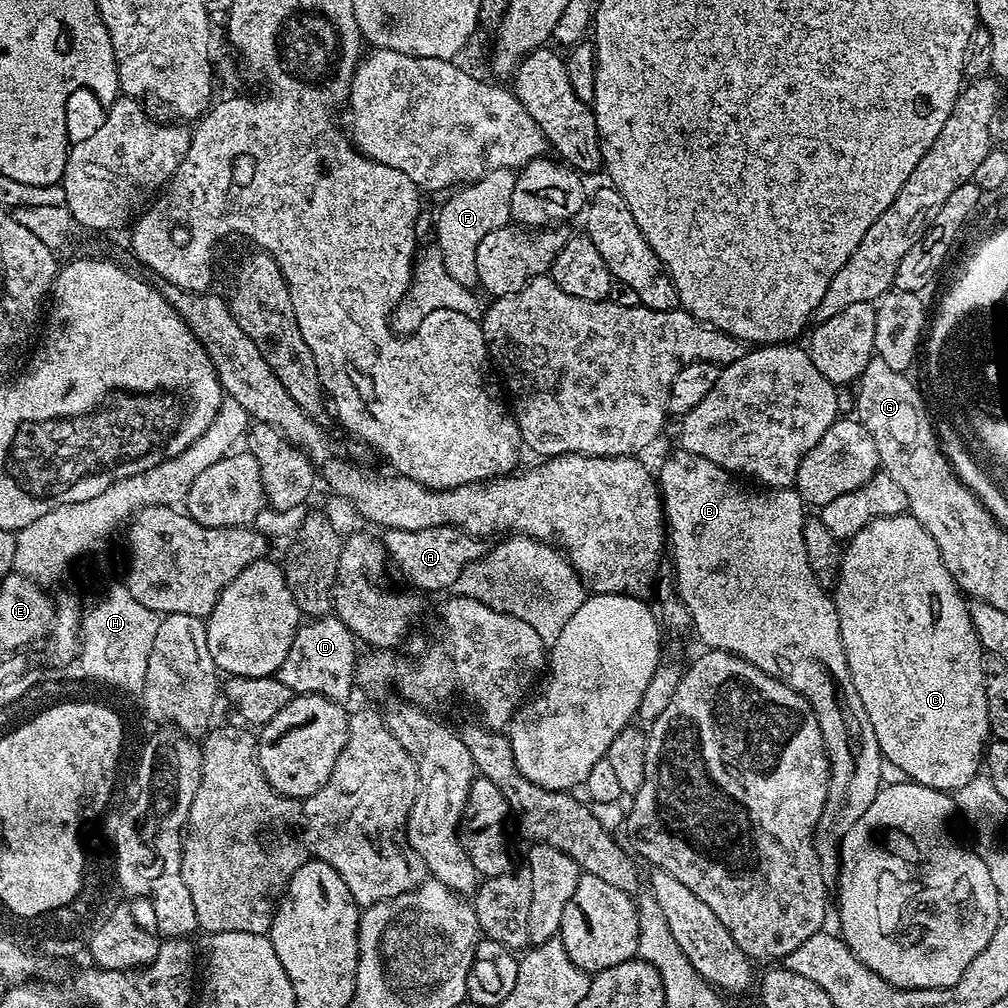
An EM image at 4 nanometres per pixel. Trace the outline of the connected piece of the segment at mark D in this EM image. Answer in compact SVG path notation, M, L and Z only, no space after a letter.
M335 614L305 619L296 629L294 638L290 642L290 650L286 650L286 658L274 675L283 685L288 686L293 694L325 696L327 700L348 702L352 696L352 688L354 689L356 684L356 661L358 659L356 647L358 647L356 637Z

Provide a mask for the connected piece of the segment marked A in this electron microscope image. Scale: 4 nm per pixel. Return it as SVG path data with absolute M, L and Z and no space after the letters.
M451 524L434 526L426 530L389 528L383 535L382 543L391 567L393 564L413 584L409 585L421 593L440 592L443 588L451 589L458 574L462 574L462 570L466 570L470 562L480 559L486 551L483 539L472 536L461 528L454 528Z

